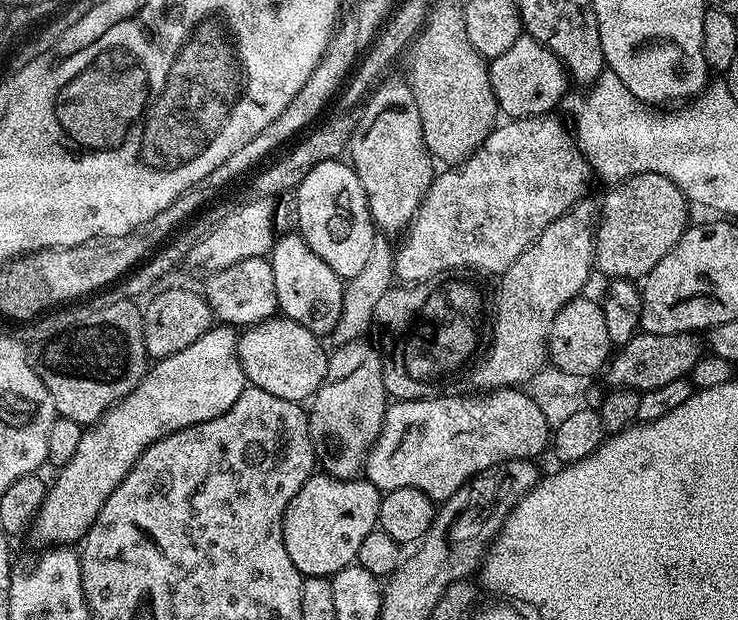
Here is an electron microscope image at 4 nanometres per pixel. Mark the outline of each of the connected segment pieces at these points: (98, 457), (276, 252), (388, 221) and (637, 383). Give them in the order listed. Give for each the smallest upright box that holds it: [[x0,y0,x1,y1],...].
[[30,326,246,546],[270,235,345,337],[350,83,434,234],[606,330,705,393]]

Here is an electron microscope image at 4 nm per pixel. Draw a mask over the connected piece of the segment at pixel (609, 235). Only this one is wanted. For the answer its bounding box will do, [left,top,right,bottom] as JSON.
[594,174,690,281]

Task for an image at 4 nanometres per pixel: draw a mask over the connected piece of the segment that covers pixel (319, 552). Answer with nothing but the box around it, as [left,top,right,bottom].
[284,474,380,578]

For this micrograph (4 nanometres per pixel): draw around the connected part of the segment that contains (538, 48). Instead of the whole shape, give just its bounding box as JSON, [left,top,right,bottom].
[488,34,570,120]

